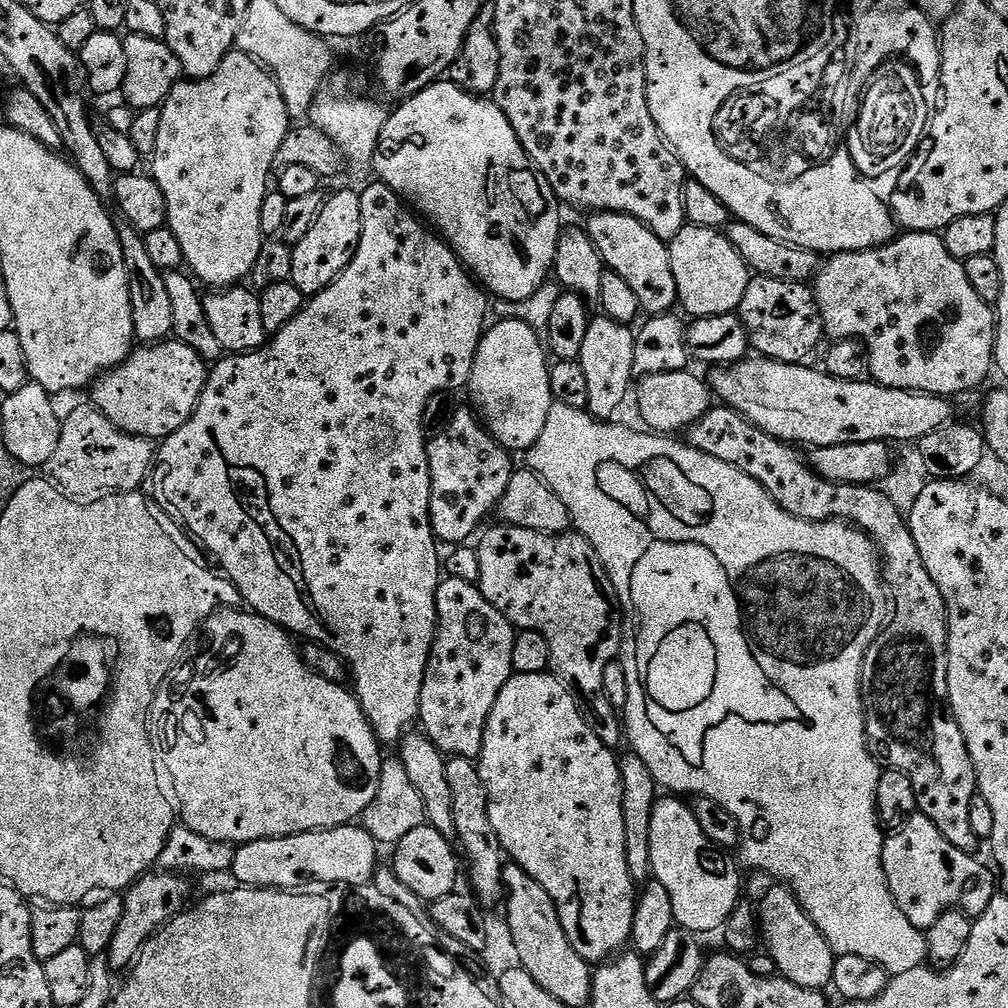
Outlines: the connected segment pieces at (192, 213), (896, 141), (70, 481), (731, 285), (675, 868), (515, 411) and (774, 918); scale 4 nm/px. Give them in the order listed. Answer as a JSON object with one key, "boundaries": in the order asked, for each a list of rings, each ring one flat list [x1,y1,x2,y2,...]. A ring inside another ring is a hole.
{"boundaries":[[[233,50,226,54,226,58,222,58,222,62,218,66,218,70,214,70,214,74,210,74,201,80,184,78,177,82,159,109,158,146,154,146,150,157,150,163,152,163,150,175,152,179,158,182,162,194,166,198,166,214,168,215,166,226,174,234,174,238,178,238,180,255,186,268,188,264,189,269,187,268,187,271,201,285,209,284,207,287,212,290,223,290,239,285,251,277,252,267,257,261,259,252,266,241,264,231,262,230,262,202,270,190,270,177,274,172,274,160,278,154,278,146,282,146,286,134,290,131,290,117,278,82,270,75,267,68,263,68,257,60,250,58,242,51]],[[895,58,880,66,867,85,868,93,859,101,860,113,856,116,856,125,848,132,846,147,852,156,854,166,861,176,868,172,884,172,884,168,892,168,892,164,900,163,904,156,911,152,920,133,920,116,924,116,918,108,926,95,920,89,921,77,917,71,903,59]],[[96,407,76,408,63,417,58,446,46,465,46,472,49,472,51,484,69,498,99,498,113,492,134,492,145,487,156,450,153,441,126,434]],[[685,223,684,229,668,244,668,253,670,254,670,266,674,270,676,298,679,307,681,309,684,307,689,312,689,317,717,316,727,312,735,313,739,309,742,294,746,294,750,273,742,254,734,250,734,246,723,231]],[[672,794,665,795,665,797,665,800,664,797,657,799,650,818,652,876,656,882,661,883,669,892,675,923,679,927,688,928,694,934,712,932,715,928,716,931,723,929,726,918,730,918,730,914,742,900,742,896,740,896,741,869,735,859,732,861,728,857,731,855,725,854,710,842,710,838,706,838,706,834,702,834,702,826,698,826,698,818,687,803,684,805,680,801,683,799]],[[500,320,489,327,480,340,478,350,474,354,474,366,466,385,466,392,472,395,470,401,481,424,489,434,509,453,527,453,528,449,542,438,542,430,546,430,546,414,550,414,550,406,554,403,550,390,550,356,542,343,542,336,535,332,524,320]],[[774,884,758,903,761,941,765,953,775,962,777,973,799,988,825,989,831,985,835,953,825,936,814,926,811,918,787,885]]]}

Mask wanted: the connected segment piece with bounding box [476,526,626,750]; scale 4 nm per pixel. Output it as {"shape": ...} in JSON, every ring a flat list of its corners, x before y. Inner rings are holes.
{"shape":[[499,526,485,531,479,537,480,544,476,548,480,563,479,590,501,612,512,627,526,632,537,632,546,638,550,646,550,672,566,686,566,690,574,699,586,726,594,730,594,734,608,748,619,749,626,732,617,709,604,697,602,673,611,660,617,659,620,652,620,639,624,636,624,616,620,613,622,601,616,593,614,582,606,574,594,546,588,539,579,534,561,534,552,536,548,532,535,532,525,528,509,528]]}

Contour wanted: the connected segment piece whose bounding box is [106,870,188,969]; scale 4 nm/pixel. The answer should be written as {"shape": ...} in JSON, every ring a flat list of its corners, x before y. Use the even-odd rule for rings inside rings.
{"shape":[[163,870,155,874,145,874,123,893,124,909,122,920,118,922,118,930,114,930,114,938,110,942,108,951,108,963,113,969,127,969,140,955,144,943,155,934,173,916,183,912,186,907,184,899,188,896,187,879,179,875],[156,875,157,876,152,876]]}

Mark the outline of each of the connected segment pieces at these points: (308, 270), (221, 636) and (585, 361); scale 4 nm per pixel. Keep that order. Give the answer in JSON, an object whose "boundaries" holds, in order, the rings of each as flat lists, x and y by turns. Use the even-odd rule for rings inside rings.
{"boundaries":[[[344,188,341,192,336,192,332,197,325,199,320,205,320,213,316,215,316,221,310,226,310,231,306,238,302,238,292,248,293,254,293,272,291,281,298,290,304,292,305,297,311,298,316,293,322,291,328,284,333,284,340,277,342,270,350,266,354,254,358,250,358,242,362,238,362,202,360,201,360,192]],[[223,607,209,620,205,620,202,628,203,631,208,631,208,637,204,640,204,657,197,662,196,673,193,674,192,681,185,686,180,700,174,701,169,706,168,725,164,728,164,737,158,740,158,764,166,780,168,775,168,780,172,783,170,792,174,797,174,804,183,827,202,834,202,838,239,846,266,838,321,832,323,828,337,828,343,824,359,821,366,806,374,802,374,794,378,794,380,771,385,757,380,756,382,745,372,733,372,727,368,725,366,714,355,695,345,685,326,682,326,678,310,671,304,664,301,649,292,645,293,637,254,611]],[[593,315,588,322,586,330,586,339,582,342,582,354,579,362,582,366,582,371,586,373,586,383,588,386,590,402,587,406,587,411,597,420,605,422,611,421,612,416,624,404,624,399,629,399,630,393,634,388,634,342,636,341,636,332,629,325,620,324,616,320,612,320,606,315]]]}

